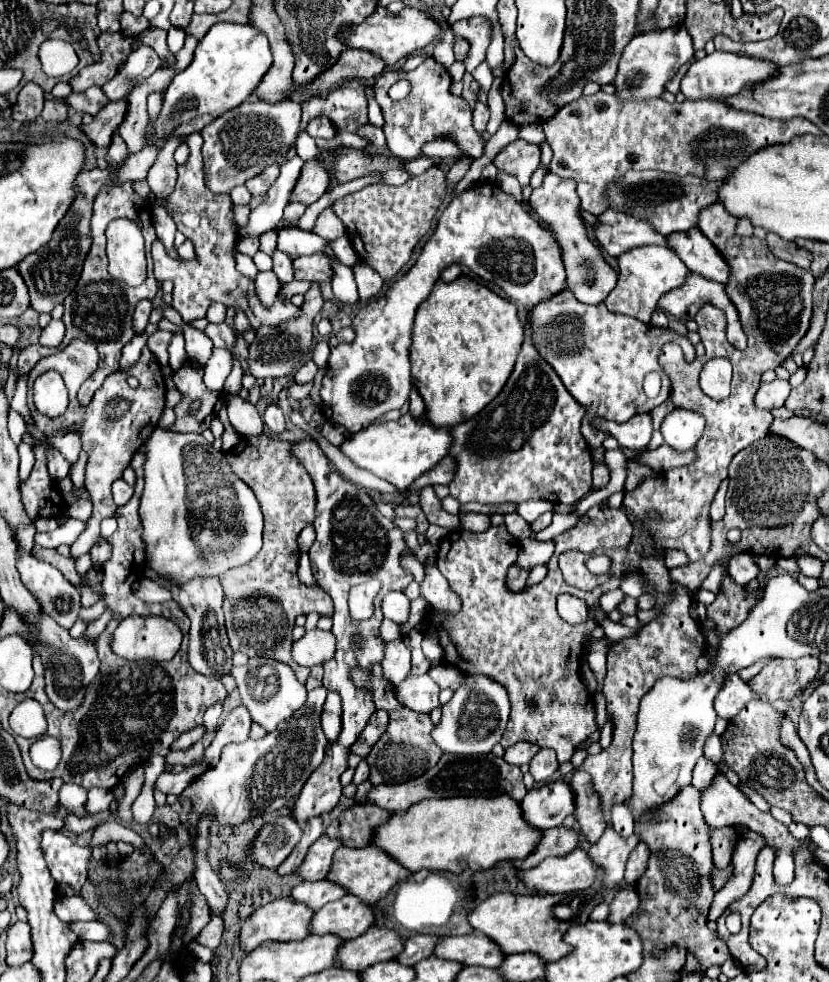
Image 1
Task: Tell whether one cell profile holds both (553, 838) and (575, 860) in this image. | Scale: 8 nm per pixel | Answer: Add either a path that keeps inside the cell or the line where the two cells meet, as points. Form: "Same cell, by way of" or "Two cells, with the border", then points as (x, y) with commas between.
Two cells, with the border (518, 870), (525, 871), (537, 867), (544, 859), (563, 857), (577, 848)

